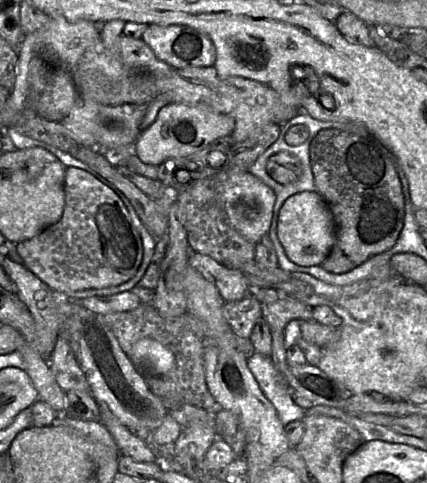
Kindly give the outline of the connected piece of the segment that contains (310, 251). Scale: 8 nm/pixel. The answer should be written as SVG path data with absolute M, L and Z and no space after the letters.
M304 191L287 198L278 214L277 236L292 262L300 266L323 263L335 239L334 218L323 197L317 191Z

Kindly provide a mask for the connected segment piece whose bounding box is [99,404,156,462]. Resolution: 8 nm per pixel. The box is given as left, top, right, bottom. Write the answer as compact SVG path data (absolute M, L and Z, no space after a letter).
M105 404L99 406L100 421L113 436L121 456L129 456L141 462L156 462L151 449L134 431L123 425Z

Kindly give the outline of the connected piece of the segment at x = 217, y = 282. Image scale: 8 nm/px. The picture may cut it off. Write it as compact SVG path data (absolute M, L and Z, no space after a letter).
M191 251L188 264L213 283L225 301L237 301L251 294L251 285L239 269L228 267L212 257Z

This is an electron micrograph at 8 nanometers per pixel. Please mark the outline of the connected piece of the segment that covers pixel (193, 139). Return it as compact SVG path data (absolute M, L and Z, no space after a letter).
M169 103L157 112L155 119L141 128L135 142L135 153L145 164L159 166L170 158L181 158L197 153L219 138L231 137L235 119L215 112L206 106Z

